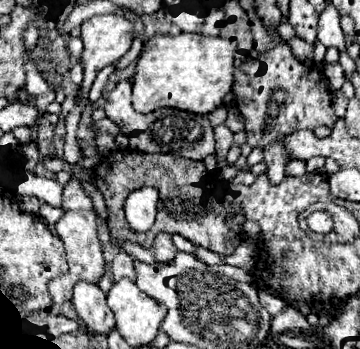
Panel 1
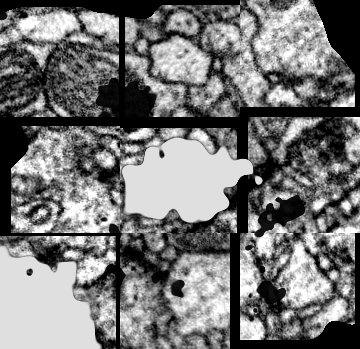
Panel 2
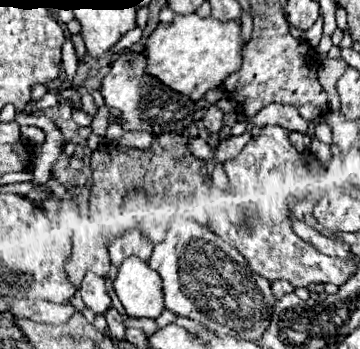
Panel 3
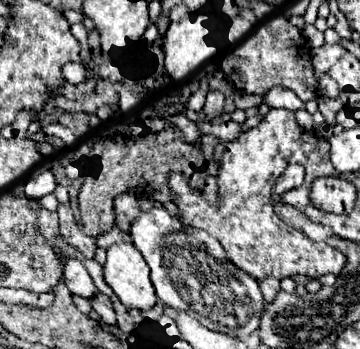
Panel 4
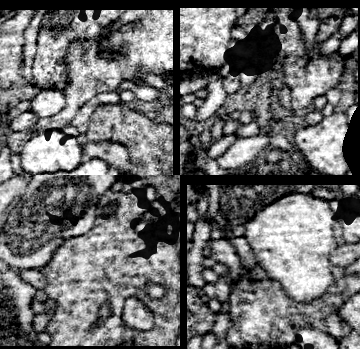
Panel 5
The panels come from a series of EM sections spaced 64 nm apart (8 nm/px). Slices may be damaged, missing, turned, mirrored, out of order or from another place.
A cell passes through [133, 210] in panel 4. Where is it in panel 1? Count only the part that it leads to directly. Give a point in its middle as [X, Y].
[164, 247]

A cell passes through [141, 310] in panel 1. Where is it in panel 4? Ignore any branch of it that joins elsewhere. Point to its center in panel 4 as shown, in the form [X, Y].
[128, 276]

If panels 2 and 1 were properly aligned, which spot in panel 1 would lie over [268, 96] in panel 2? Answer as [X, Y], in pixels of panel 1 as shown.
[63, 215]

